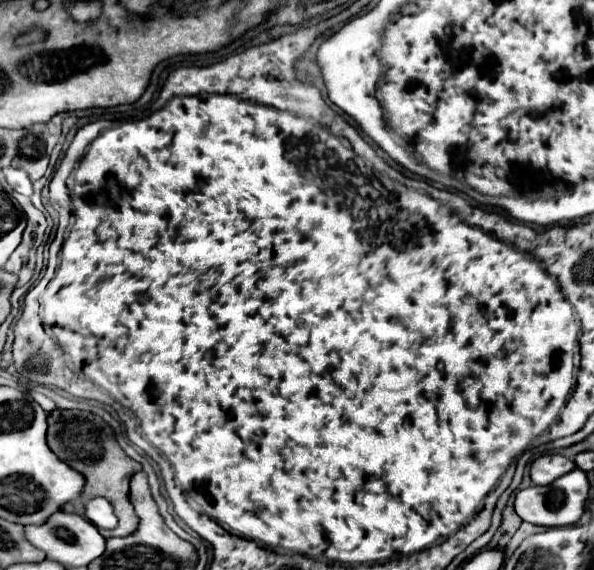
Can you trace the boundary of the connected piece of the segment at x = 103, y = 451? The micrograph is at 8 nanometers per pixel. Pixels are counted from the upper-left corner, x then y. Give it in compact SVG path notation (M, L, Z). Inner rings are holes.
M56 409L48 415L46 441L48 441L48 447L58 455L58 459L68 463L72 469L82 473L86 479L86 485L84 485L80 497L66 503L62 509L70 511L70 513L82 513L82 507L86 501L90 501L94 497L104 497L112 503L116 517L118 517L118 527L112 529L108 535L110 537L126 537L126 535L134 533L138 527L138 517L128 499L128 483L130 483L130 477L142 469L142 465L138 461L130 459L120 449L110 425L104 423L98 415L92 415L88 411Z

